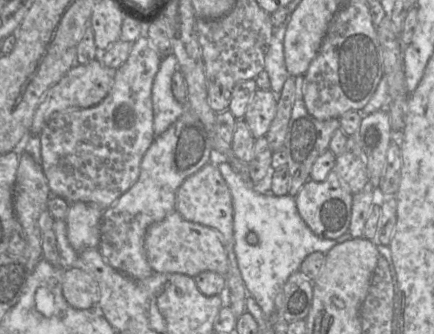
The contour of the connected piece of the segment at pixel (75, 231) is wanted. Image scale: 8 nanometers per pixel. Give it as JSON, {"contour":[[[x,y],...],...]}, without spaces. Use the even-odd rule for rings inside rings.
{"contour":[[[69,203],[65,217],[67,239],[78,255],[85,250],[98,248],[102,212],[93,204]]]}

